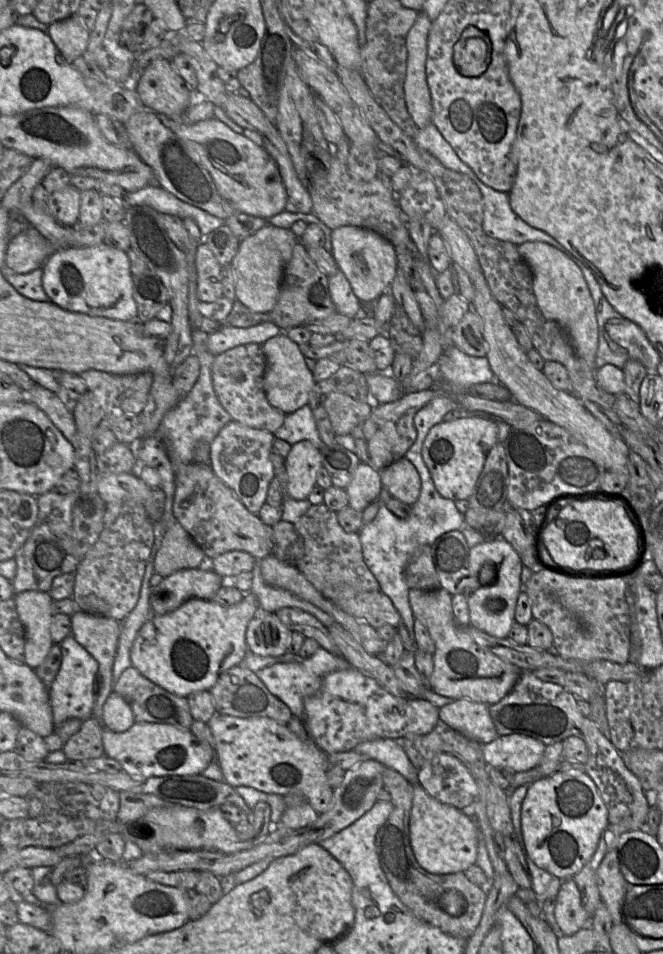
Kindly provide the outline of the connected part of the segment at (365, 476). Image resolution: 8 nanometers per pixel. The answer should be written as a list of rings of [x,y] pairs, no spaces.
[[[360,462],[346,487],[349,506],[363,511],[370,503],[379,499],[382,489],[380,471]]]

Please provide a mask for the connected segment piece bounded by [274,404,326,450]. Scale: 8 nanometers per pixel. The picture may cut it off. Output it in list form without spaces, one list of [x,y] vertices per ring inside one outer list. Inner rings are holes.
[[[308,404],[286,415],[283,425],[274,435],[290,445],[308,440],[319,450],[326,446],[319,436],[316,421]]]

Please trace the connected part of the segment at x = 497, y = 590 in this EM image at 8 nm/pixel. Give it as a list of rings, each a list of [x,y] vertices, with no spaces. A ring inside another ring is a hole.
[[[501,537],[488,538],[469,549],[469,588],[462,593],[468,600],[469,625],[496,638],[507,638],[515,621],[515,607],[522,591],[520,581],[523,564],[514,548]],[[486,564],[495,567],[495,578],[488,585],[479,582],[479,572]]]

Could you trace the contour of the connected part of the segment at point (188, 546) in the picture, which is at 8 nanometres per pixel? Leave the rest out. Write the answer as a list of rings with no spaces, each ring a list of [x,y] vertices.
[[[175,521],[164,534],[154,557],[154,571],[164,578],[178,570],[206,567],[211,559]]]

